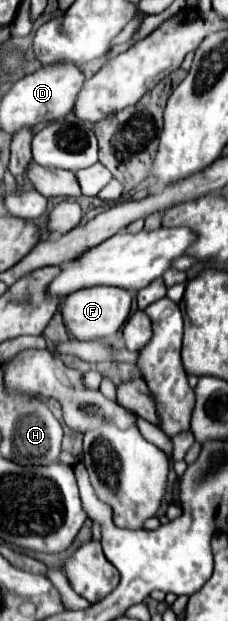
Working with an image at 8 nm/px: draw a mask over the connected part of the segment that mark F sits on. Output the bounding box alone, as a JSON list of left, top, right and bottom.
[61,287,131,341]

